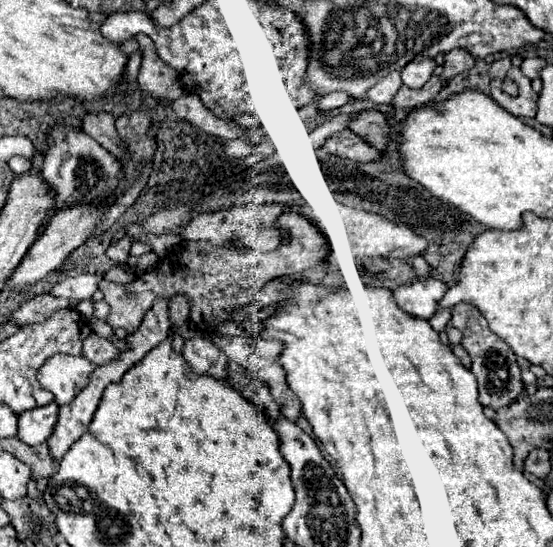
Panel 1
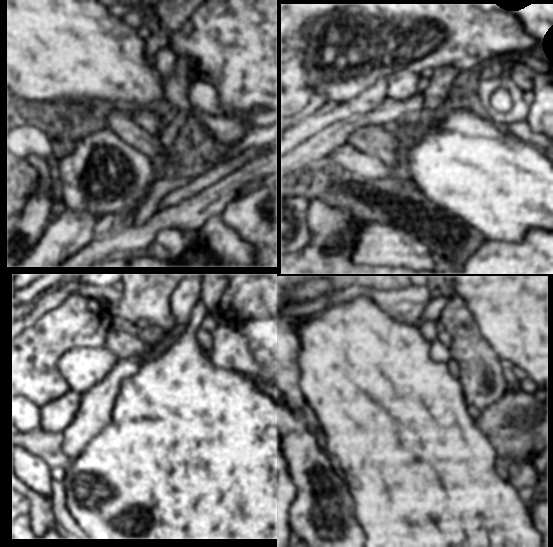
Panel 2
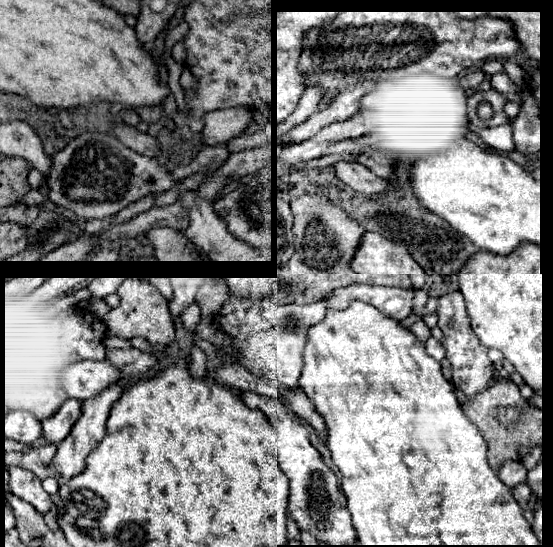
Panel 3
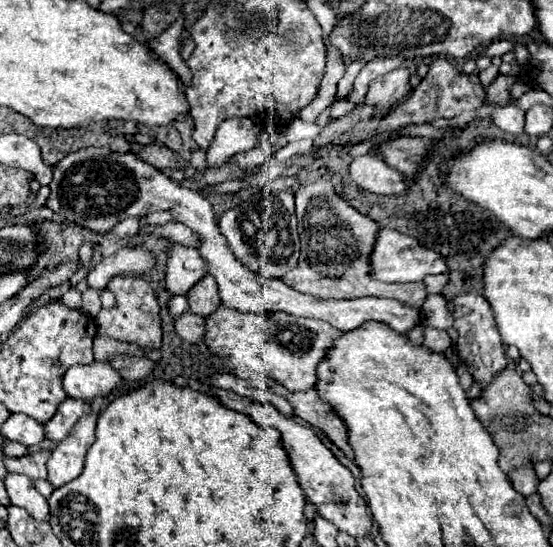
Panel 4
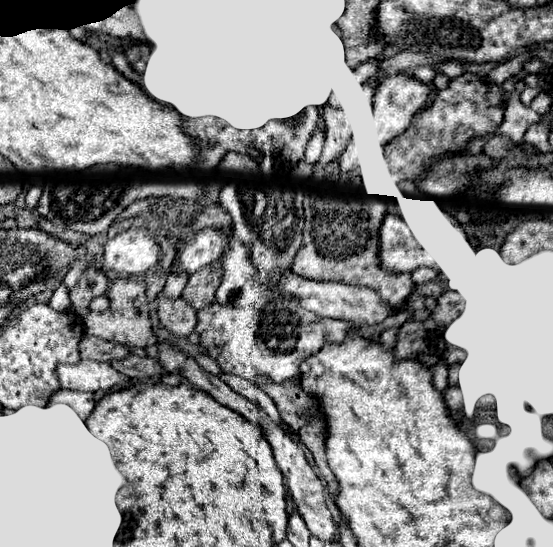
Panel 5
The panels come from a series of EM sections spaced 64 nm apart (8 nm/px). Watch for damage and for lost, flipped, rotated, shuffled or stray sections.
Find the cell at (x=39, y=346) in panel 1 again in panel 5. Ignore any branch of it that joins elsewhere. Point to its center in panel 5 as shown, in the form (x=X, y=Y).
(x=20, y=372)

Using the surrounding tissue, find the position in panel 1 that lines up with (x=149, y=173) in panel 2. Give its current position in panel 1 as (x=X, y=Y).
(x=129, y=186)

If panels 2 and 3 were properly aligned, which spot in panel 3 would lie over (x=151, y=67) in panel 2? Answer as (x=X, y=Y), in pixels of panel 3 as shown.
(x=139, y=61)

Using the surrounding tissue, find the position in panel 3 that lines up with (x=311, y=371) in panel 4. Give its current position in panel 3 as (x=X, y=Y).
(x=303, y=359)

